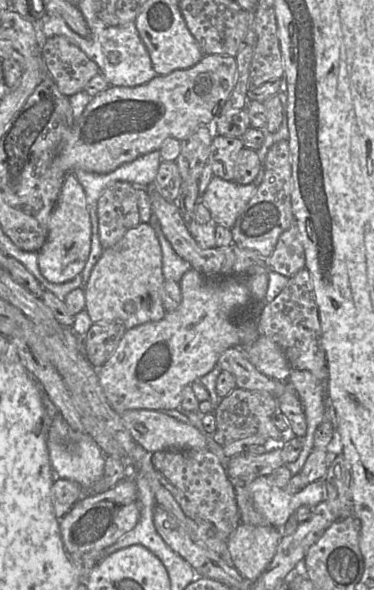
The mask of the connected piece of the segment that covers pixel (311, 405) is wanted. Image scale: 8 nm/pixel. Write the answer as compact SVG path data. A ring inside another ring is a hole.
M291 368L288 382L299 397L307 422L307 432L303 437L302 451L296 461L287 464L292 474L298 474L313 450L316 428L325 416L326 383L318 380L310 371L293 368Z

